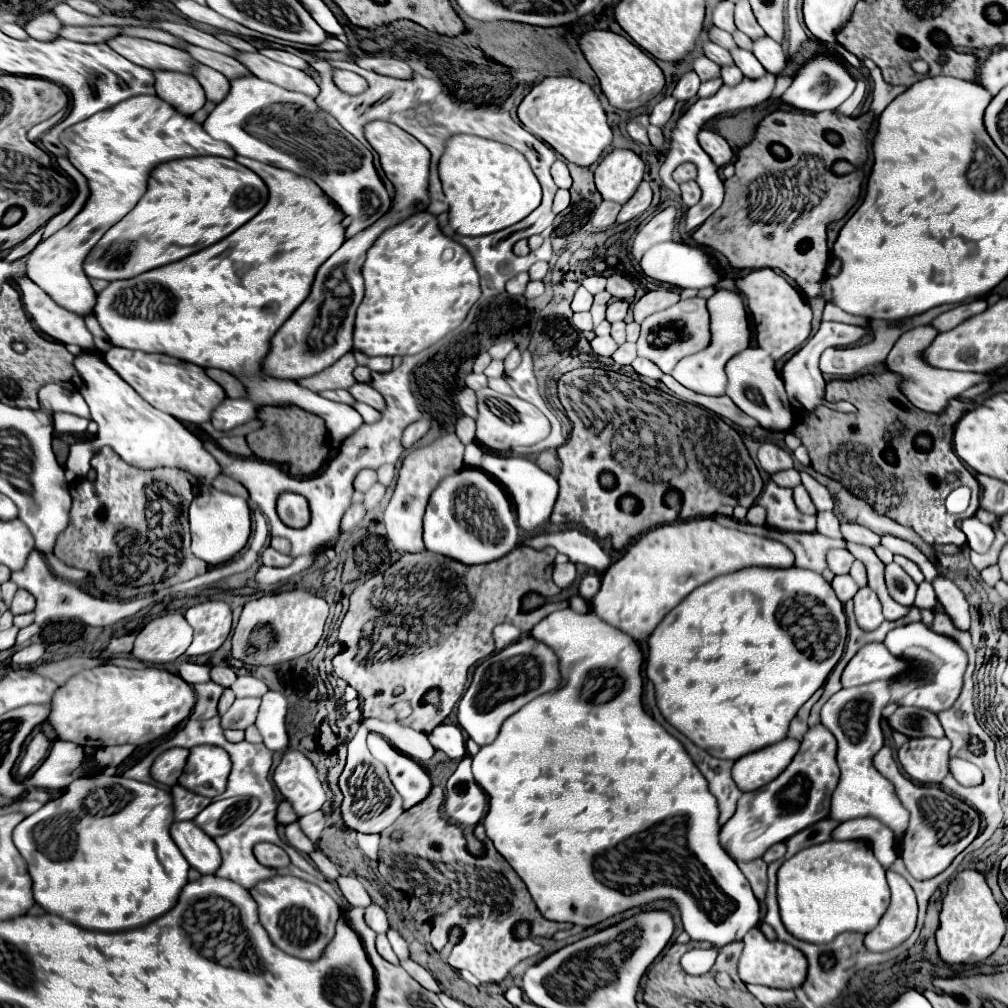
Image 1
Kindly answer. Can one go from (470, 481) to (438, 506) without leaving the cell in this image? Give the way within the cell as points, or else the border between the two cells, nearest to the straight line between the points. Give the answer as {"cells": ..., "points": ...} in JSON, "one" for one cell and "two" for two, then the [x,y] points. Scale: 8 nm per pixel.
{"cells":"one","points":[[449,488]]}

